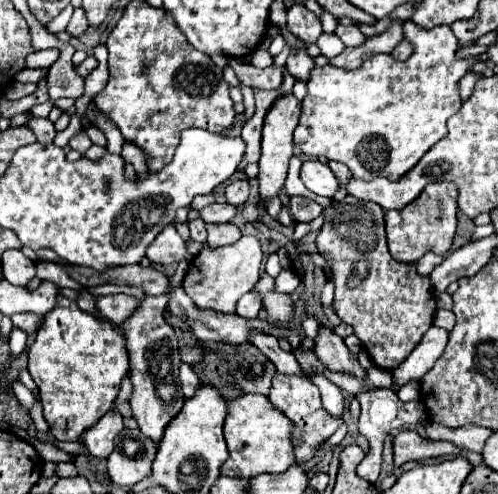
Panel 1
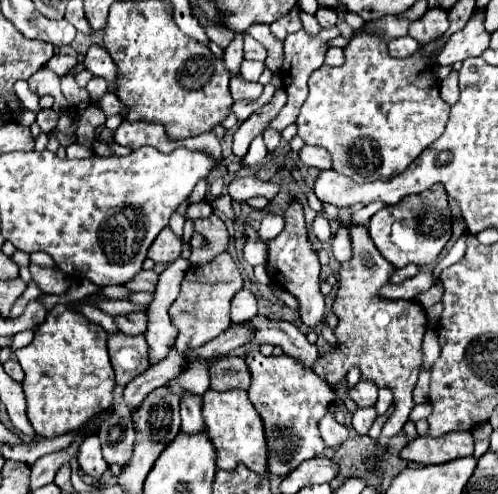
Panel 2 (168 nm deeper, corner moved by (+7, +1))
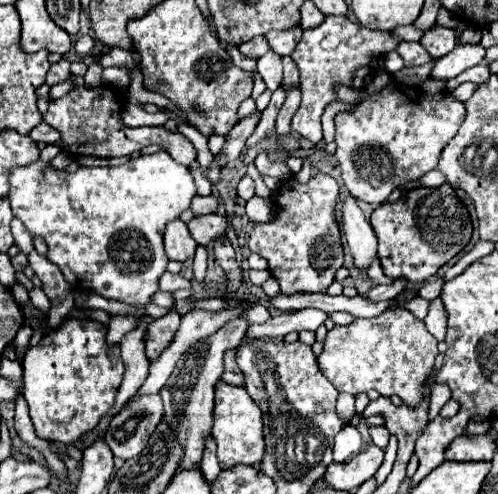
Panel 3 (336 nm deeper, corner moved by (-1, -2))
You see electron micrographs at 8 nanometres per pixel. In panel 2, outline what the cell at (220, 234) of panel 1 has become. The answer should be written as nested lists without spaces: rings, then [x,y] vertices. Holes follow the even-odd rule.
[[[212,214],[204,220],[194,220],[194,230],[200,232],[208,240],[208,244],[204,248],[192,248],[190,262],[194,266],[204,266],[204,264],[212,262],[220,252],[226,250],[228,230],[226,230],[226,224],[216,214]]]

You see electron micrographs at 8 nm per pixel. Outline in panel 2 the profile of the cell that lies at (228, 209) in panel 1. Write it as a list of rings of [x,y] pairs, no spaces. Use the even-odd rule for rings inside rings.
[[[202,200],[202,202],[192,202],[186,210],[186,216],[190,220],[196,220],[196,218],[208,218],[212,214],[212,206],[208,200]]]

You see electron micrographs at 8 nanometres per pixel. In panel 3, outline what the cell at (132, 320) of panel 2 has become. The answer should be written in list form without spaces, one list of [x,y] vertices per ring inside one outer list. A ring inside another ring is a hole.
[[[168,313],[168,315],[148,323],[146,337],[144,337],[148,359],[156,359],[156,355],[160,355],[162,349],[168,347],[168,343],[174,337],[174,331],[178,329],[178,323],[180,323],[178,313]]]

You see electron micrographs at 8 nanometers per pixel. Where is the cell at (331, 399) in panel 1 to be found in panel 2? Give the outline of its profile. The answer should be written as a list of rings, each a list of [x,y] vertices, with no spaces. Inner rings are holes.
[[[326,412],[324,420],[320,422],[320,434],[326,444],[326,448],[342,446],[348,440],[348,428],[344,424],[338,424],[332,416],[332,412]]]

